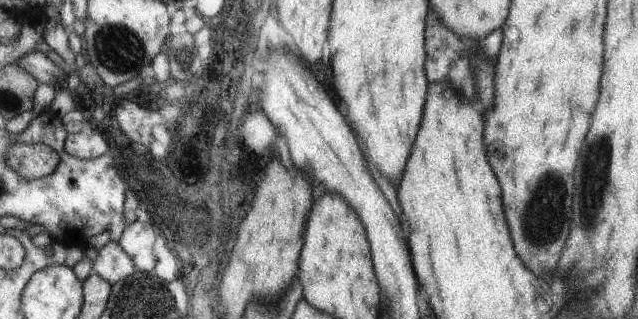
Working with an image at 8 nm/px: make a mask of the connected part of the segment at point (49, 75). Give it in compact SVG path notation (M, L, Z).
M32 51L26 53L17 62L28 74L31 74L39 83L44 83L48 86L64 85L64 75L62 69L55 65L49 57L41 52Z

